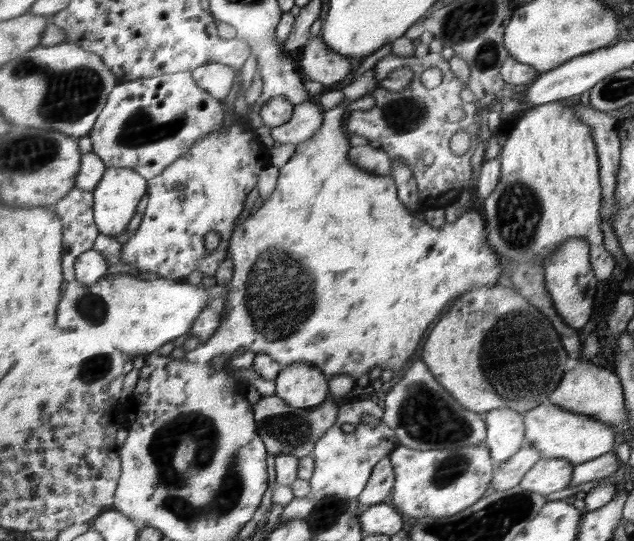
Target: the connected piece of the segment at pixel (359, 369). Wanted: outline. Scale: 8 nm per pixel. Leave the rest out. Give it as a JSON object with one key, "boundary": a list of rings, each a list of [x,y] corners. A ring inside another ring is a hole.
{"boundary":[[[343,101],[337,107],[326,111],[325,124],[318,129],[316,135],[310,137],[308,141],[298,144],[295,148],[294,156],[282,167],[279,168],[279,176],[276,187],[270,197],[258,204],[254,209],[254,214],[250,214],[244,223],[240,223],[233,234],[233,240],[229,241],[228,254],[233,263],[233,276],[227,283],[228,294],[225,299],[224,309],[225,321],[220,323],[216,331],[199,346],[194,349],[196,355],[200,355],[200,361],[210,361],[212,357],[220,353],[234,354],[238,349],[248,349],[254,353],[267,353],[280,364],[282,368],[294,363],[309,363],[322,369],[326,377],[334,375],[352,375],[362,377],[369,373],[371,369],[380,367],[382,371],[400,371],[402,365],[406,365],[408,357],[416,351],[422,333],[430,327],[430,323],[446,311],[446,303],[454,301],[456,297],[464,295],[466,291],[472,291],[476,285],[488,285],[496,283],[498,275],[502,271],[498,257],[494,249],[486,241],[486,231],[484,231],[484,219],[478,211],[468,211],[454,223],[446,223],[442,228],[432,229],[432,226],[416,225],[416,219],[410,215],[403,203],[396,197],[396,187],[392,176],[374,175],[372,171],[363,170],[350,163],[348,152],[350,143],[344,133],[344,115],[346,115],[346,105],[348,101]]]}

